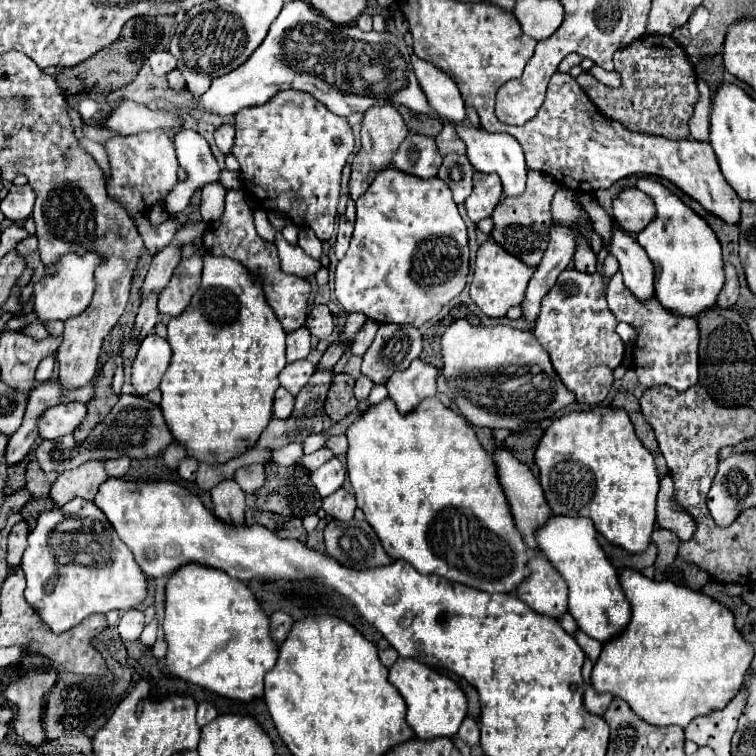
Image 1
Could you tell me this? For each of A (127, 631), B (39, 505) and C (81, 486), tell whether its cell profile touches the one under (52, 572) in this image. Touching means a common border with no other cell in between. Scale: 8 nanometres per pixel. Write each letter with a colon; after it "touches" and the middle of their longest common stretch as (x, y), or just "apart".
A: touches (129, 608)
B: touches (38, 517)
C: touches (75, 498)

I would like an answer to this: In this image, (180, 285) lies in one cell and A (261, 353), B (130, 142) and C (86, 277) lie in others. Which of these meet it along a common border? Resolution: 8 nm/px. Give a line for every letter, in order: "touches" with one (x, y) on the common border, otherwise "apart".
A: touches (195, 292)
B: apart
C: apart

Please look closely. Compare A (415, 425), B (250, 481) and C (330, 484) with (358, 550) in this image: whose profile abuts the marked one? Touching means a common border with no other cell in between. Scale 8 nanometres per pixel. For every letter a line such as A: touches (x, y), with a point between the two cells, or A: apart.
A: touches (379, 539)
B: apart
C: apart

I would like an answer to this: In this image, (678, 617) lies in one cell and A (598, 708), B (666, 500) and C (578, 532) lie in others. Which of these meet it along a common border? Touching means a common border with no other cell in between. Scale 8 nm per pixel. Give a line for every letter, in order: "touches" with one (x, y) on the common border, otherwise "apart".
A: touches (601, 692)
B: apart
C: touches (629, 605)

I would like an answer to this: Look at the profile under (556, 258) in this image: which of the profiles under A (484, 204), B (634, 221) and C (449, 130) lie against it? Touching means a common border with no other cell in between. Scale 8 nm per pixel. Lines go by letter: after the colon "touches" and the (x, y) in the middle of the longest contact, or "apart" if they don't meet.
A: apart
B: apart
C: apart

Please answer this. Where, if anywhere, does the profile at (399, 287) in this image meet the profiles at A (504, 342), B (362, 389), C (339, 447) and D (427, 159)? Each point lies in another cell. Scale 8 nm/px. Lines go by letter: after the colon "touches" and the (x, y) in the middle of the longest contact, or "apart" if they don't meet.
A: apart
B: apart
C: apart
D: touches (412, 174)

